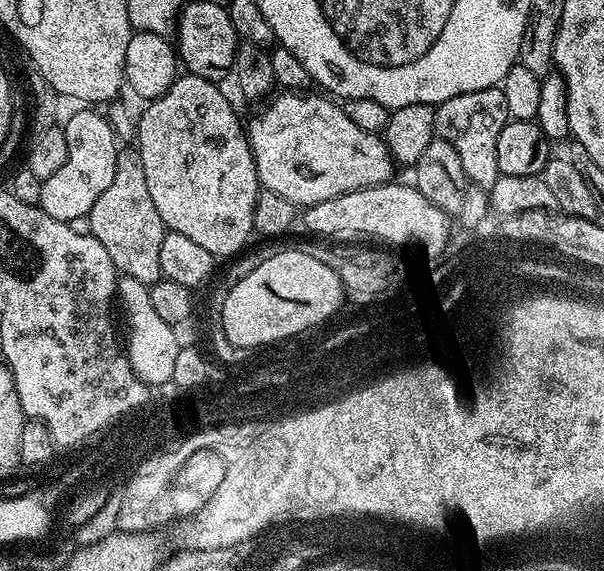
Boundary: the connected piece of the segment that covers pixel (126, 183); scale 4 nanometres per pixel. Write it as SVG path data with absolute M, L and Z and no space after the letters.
M124 148L116 155L114 180L110 188L94 200L94 208L86 219L87 233L92 234L110 252L110 260L121 275L133 278L145 288L151 288L162 277L162 240L166 227L154 200L150 200L150 187L146 184L146 168L142 168L139 149Z

